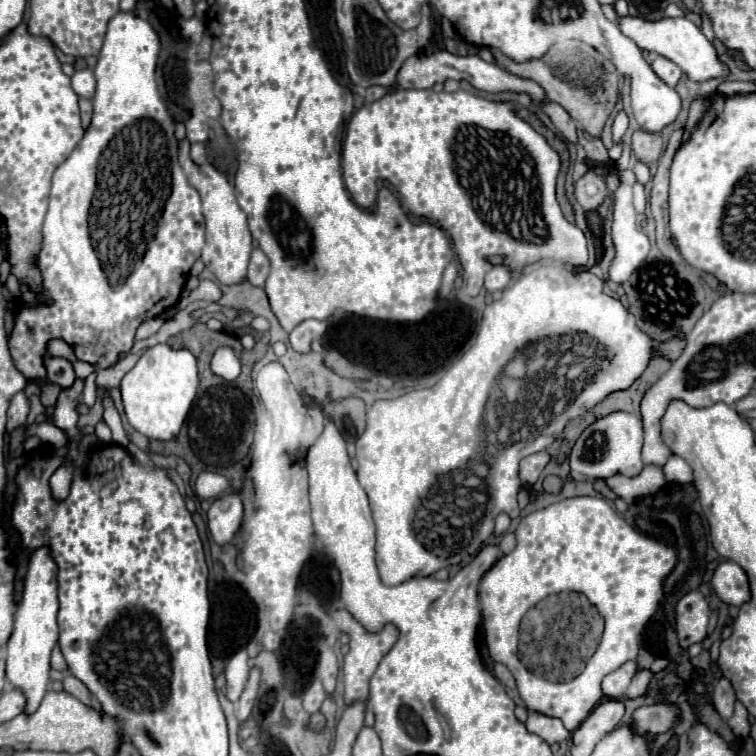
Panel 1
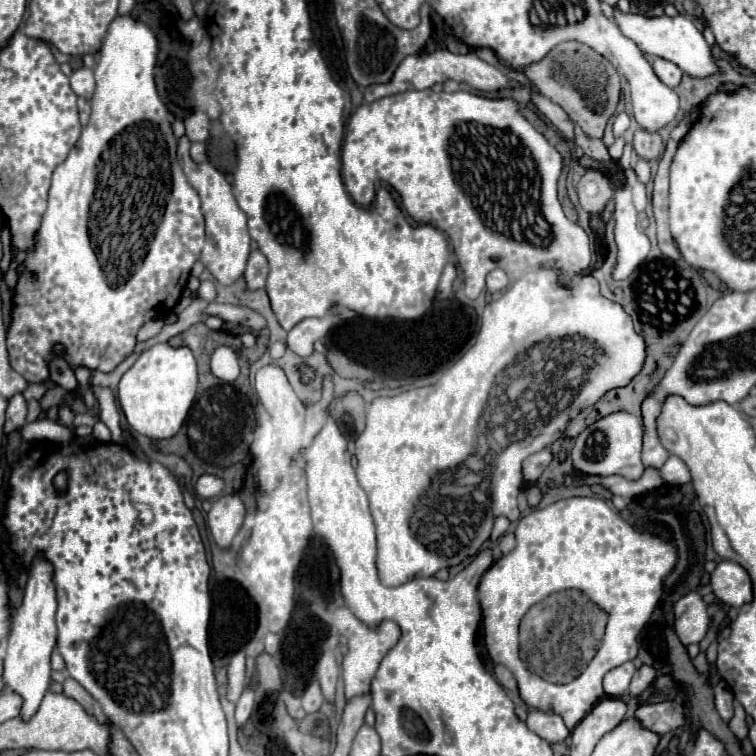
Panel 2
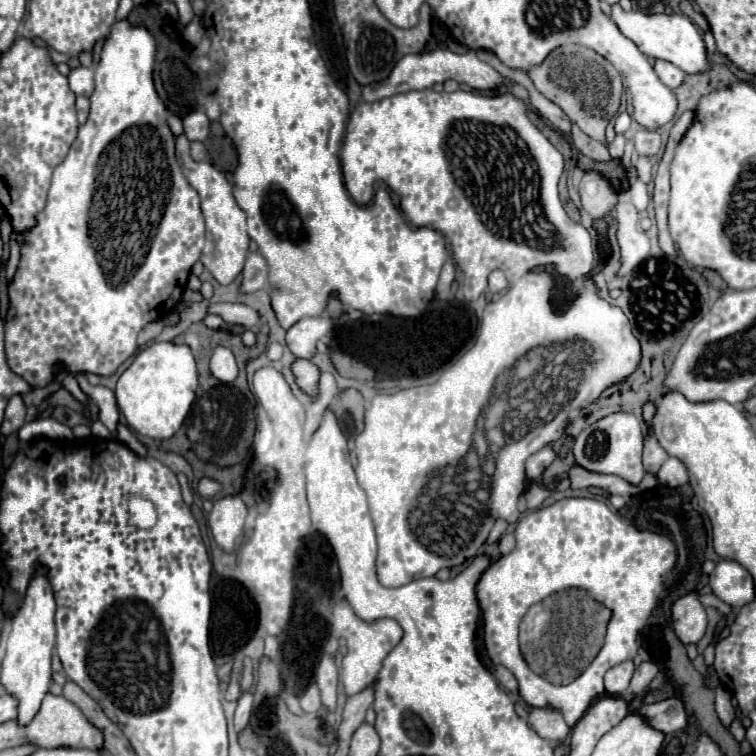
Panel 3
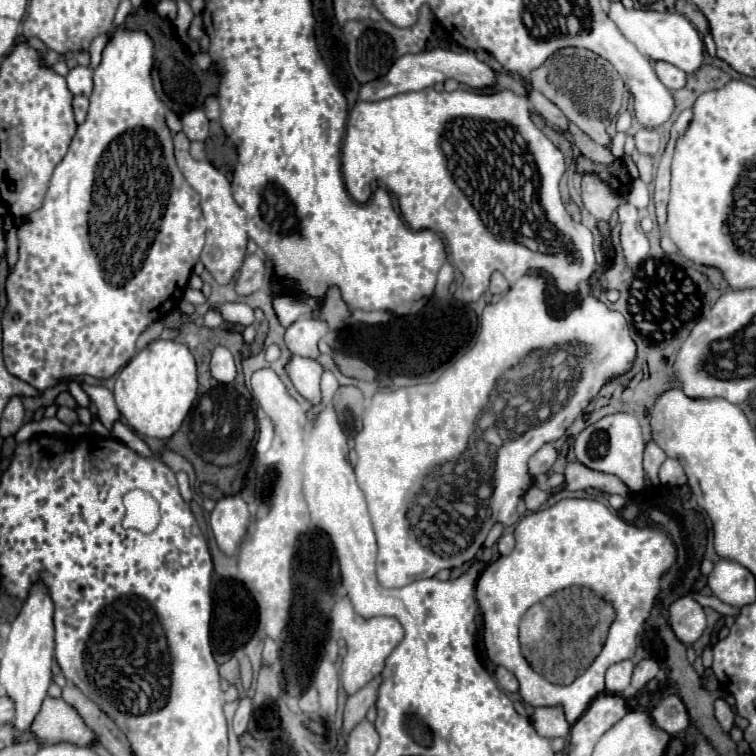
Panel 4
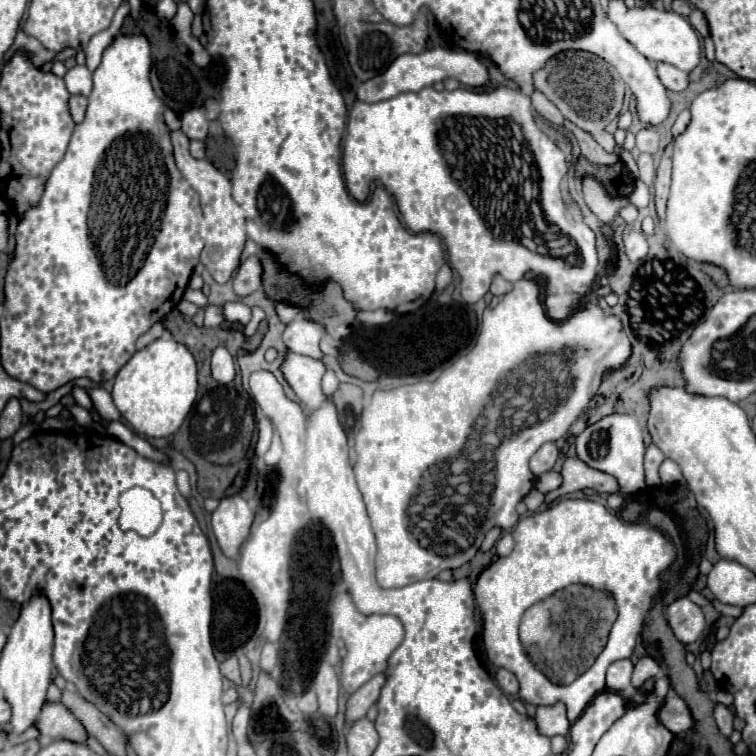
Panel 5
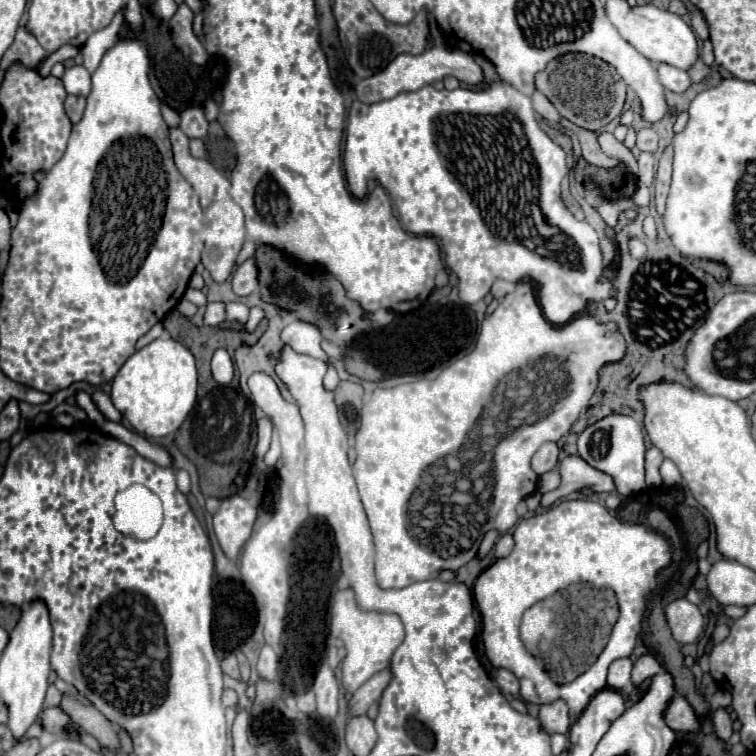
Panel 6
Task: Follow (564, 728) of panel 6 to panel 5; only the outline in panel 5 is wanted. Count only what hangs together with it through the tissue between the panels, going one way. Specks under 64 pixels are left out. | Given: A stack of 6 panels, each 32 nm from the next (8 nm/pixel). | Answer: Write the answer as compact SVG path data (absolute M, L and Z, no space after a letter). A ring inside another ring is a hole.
M556 702L552 706L538 706L536 712L538 732L544 736L566 736L570 730L570 722L566 718L566 706L562 702Z

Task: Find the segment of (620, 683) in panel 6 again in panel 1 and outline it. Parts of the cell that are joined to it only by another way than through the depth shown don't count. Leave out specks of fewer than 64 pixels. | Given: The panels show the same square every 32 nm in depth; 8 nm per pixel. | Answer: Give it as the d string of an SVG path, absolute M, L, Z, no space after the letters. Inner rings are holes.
M626 662L622 664L620 668L616 668L614 672L610 672L608 676L604 676L604 682L602 682L602 692L606 698L622 698L628 690L628 684L632 680L632 676L636 674L638 666L636 662Z

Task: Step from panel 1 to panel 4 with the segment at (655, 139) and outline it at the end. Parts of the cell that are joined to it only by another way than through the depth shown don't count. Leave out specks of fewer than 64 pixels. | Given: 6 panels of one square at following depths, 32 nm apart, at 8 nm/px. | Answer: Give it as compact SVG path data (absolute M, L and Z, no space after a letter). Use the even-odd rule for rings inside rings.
M642 128L642 130L634 136L634 140L636 140L636 148L638 148L640 154L650 154L650 156L654 156L654 154L658 152L660 136L658 136L656 130L652 130L652 128Z

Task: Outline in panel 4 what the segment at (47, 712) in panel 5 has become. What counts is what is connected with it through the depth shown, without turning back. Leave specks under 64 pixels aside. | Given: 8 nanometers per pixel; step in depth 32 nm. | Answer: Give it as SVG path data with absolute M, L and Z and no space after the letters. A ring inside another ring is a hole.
M62 698L44 700L40 714L32 722L32 732L38 740L48 738L48 744L64 740L76 746L90 746L90 740L94 738L78 712Z

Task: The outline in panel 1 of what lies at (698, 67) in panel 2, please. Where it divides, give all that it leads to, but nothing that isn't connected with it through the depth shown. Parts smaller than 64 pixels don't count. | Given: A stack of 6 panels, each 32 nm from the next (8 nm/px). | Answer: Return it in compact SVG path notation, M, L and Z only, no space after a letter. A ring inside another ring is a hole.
M618 16L618 24L622 34L632 38L636 46L648 54L658 54L682 68L682 72L696 82L708 80L708 78L718 78L726 76L728 68L718 60L714 46L706 40L706 36L700 32L700 28L686 16L680 18L660 18L660 20L644 20L640 16Z

